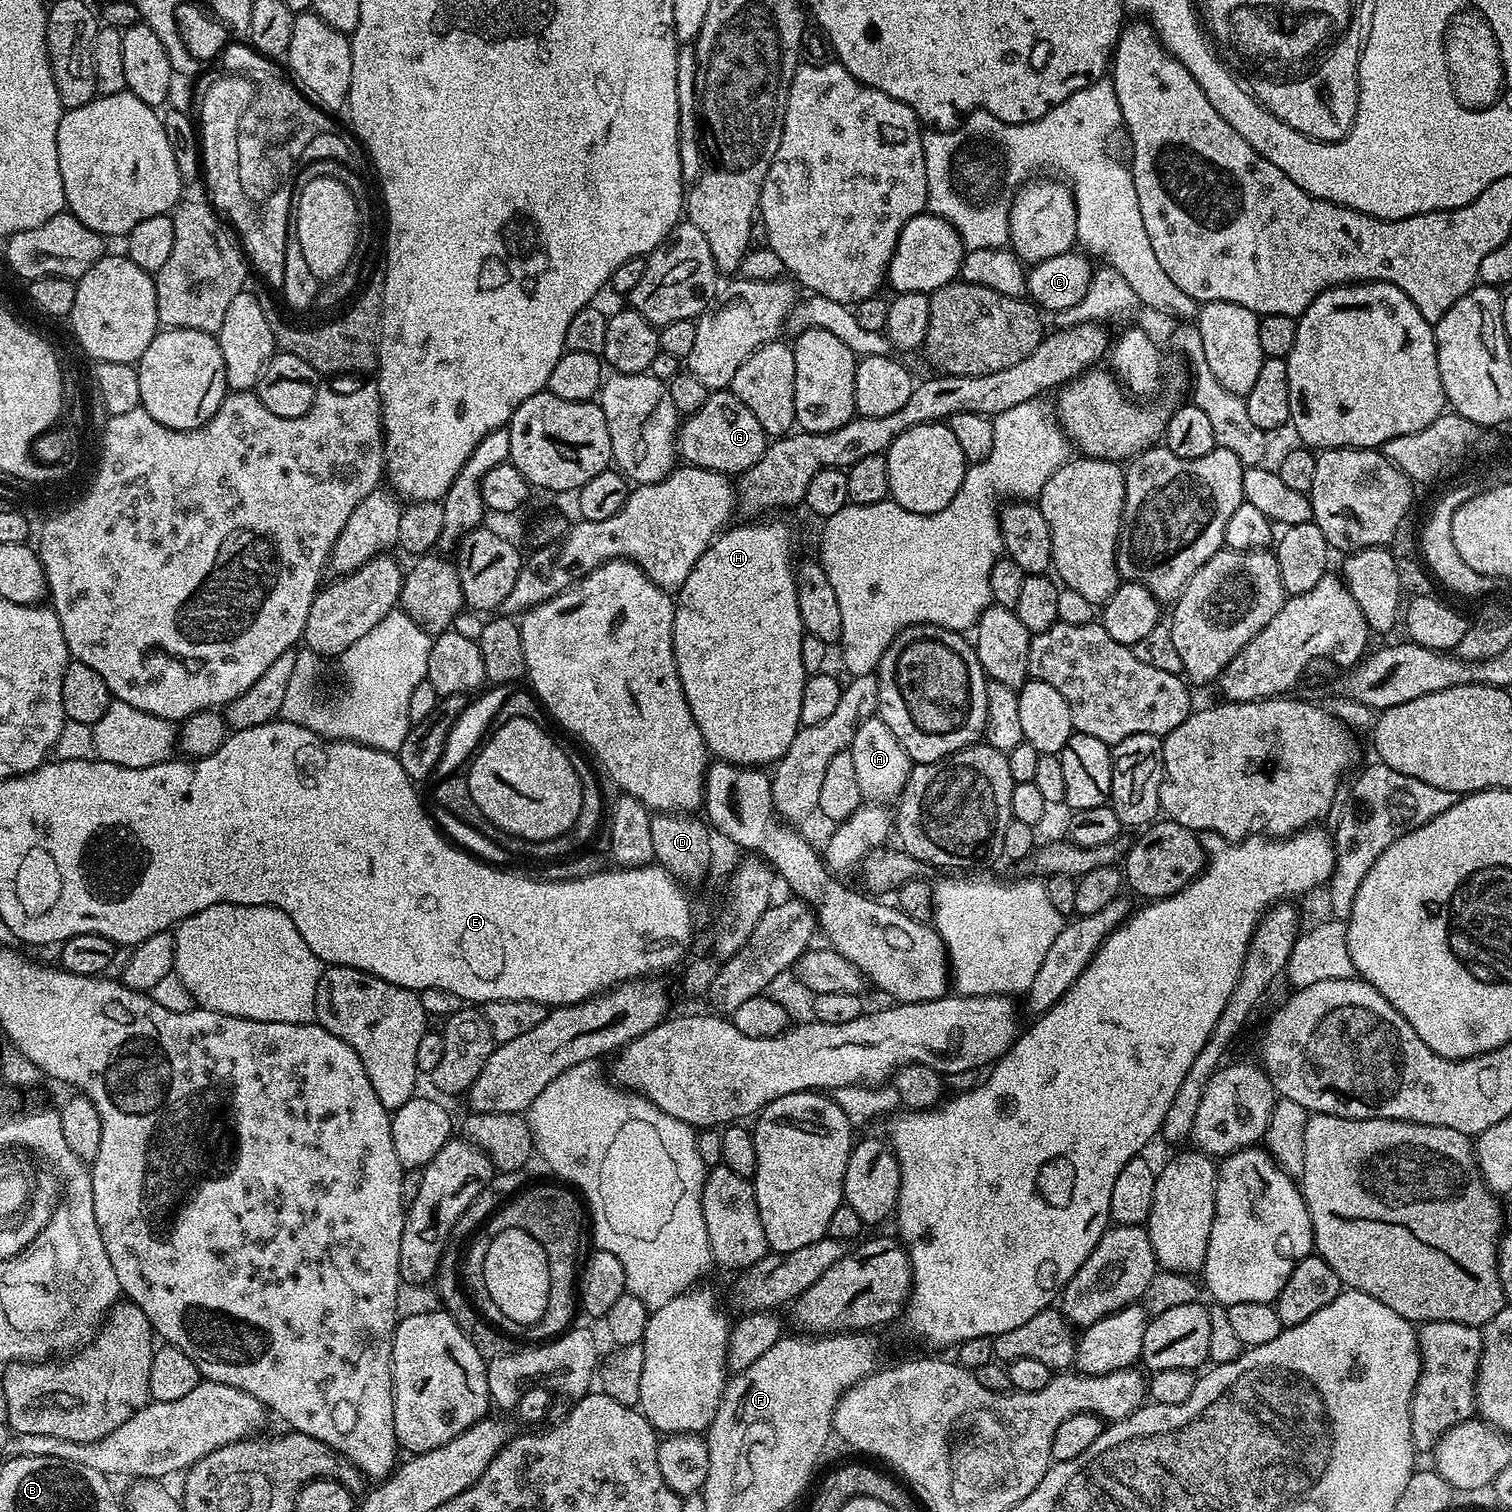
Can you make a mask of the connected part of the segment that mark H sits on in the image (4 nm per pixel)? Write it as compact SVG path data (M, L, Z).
M768 518L763 522L744 522L748 524L740 524L737 528L729 527L727 530L721 531L720 535L702 554L702 558L698 558L694 570L690 570L690 578L686 578L686 582L681 586L674 600L676 613L674 614L672 645L674 646L678 678L682 682L682 690L686 694L690 714L694 714L694 722L702 734L709 753L715 759L724 760L727 764L775 765L777 760L784 757L790 742L794 742L794 734L802 727L800 711L802 710L802 690L806 679L802 664L802 642L806 633L802 626L802 618L798 614L794 560L792 564L792 532L782 521L772 519L776 518Z

